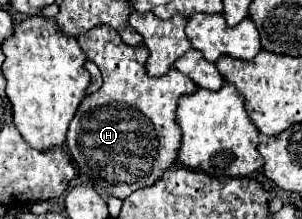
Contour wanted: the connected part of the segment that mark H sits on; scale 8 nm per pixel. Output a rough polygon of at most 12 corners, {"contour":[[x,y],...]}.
{"contour":[[100,24],[78,44],[104,84],[70,122],[84,186],[124,200],[182,146],[198,88],[146,74],[146,46]]}

